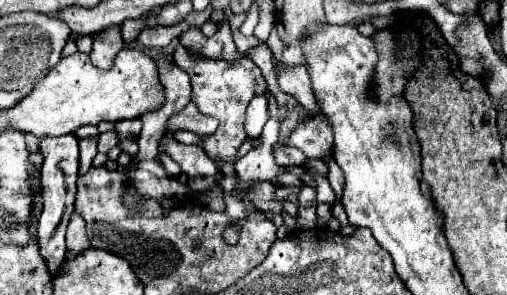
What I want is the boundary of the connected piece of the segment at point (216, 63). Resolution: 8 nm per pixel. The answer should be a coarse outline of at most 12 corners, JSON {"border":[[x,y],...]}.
{"border":[[174,61],[190,75],[198,111],[218,121],[202,149],[236,163],[246,107],[266,91],[262,71],[240,61]]}

